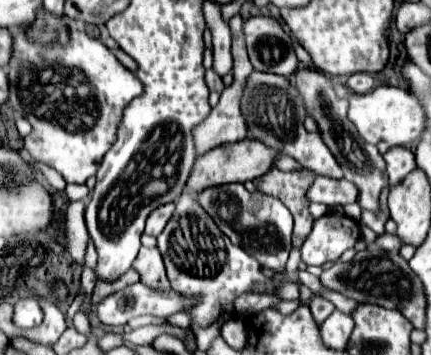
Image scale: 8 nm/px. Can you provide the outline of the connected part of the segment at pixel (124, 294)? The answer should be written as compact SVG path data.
M133 283L123 291L103 299L95 307L95 313L101 323L121 327L129 319L139 315L167 317L179 313L181 309L189 309L191 305L195 305L195 301L197 301L195 297L183 297L181 293L175 291L155 293L153 289L147 289L143 283Z

